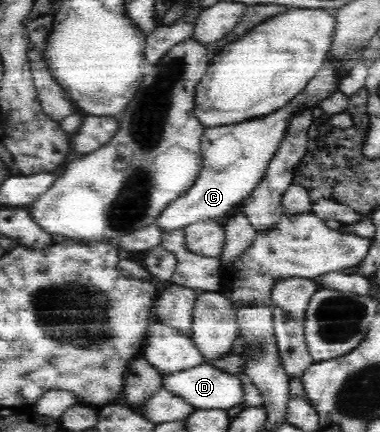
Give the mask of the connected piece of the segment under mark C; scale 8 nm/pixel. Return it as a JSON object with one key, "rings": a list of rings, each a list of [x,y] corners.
{"rings":[[[325,61],[321,71],[311,79],[306,89],[293,101],[270,116],[258,120],[243,120],[242,124],[221,125],[218,128],[205,128],[201,141],[202,167],[194,184],[176,198],[156,219],[157,229],[169,232],[181,229],[195,221],[219,221],[227,219],[231,211],[237,210],[251,191],[263,179],[271,157],[279,150],[288,131],[291,119],[308,108],[319,107],[339,88],[342,77],[338,75],[342,65],[338,61]]]}

